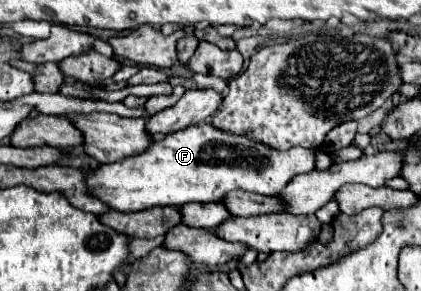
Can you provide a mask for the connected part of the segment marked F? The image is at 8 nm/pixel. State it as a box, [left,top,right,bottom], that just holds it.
[88,125,322,211]

